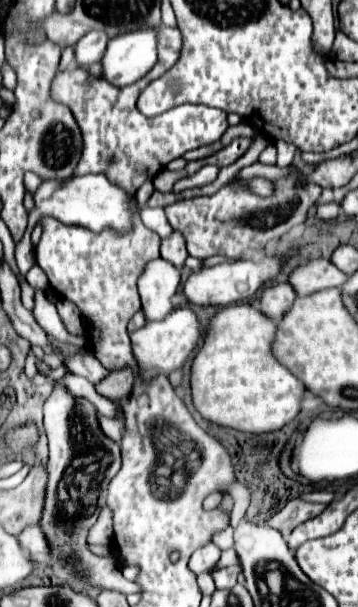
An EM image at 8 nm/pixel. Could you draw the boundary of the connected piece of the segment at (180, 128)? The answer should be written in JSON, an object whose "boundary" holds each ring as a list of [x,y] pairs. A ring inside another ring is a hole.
{"boundary":[[[162,27],[158,34],[158,64],[154,64],[148,76],[124,88],[116,88],[102,78],[90,78],[88,70],[84,68],[64,70],[54,76],[50,88],[52,100],[66,104],[78,118],[78,126],[82,128],[82,132],[88,132],[88,144],[84,144],[82,158],[74,174],[80,176],[90,172],[106,174],[106,178],[110,178],[112,184],[120,184],[122,190],[136,194],[136,190],[144,182],[154,180],[154,176],[160,170],[164,170],[168,162],[184,156],[188,150],[220,140],[220,136],[228,128],[226,112],[222,110],[210,106],[184,104],[180,108],[164,112],[162,116],[146,118],[136,108],[140,92],[146,88],[146,84],[164,74],[166,68],[172,68],[172,64],[180,58],[180,48],[182,48],[180,30]]]}

